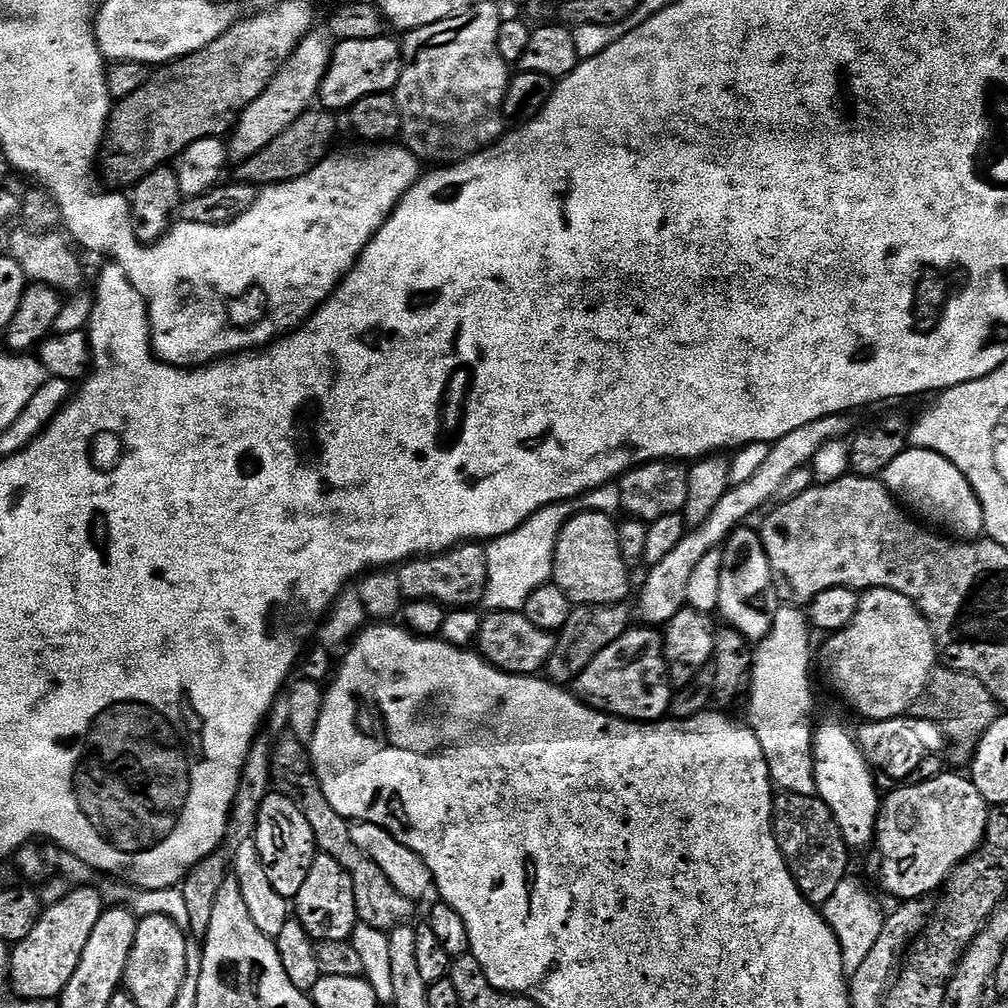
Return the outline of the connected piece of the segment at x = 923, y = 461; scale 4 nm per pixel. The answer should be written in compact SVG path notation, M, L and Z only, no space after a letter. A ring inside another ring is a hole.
M909 446L886 466L882 483L909 513L953 537L976 538L984 532L984 511L966 474L942 454Z

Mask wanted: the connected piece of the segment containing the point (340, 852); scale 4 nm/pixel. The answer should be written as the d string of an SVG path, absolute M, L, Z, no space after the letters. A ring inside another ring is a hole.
M284 734L281 740L275 741L272 750L272 783L271 787L277 792L281 792L298 810L302 810L302 815L306 817L306 822L310 822L310 830L314 830L317 849L323 855L334 858L346 874L350 874L350 882L354 882L354 902L356 903L357 921L366 926L372 926L378 930L389 933L399 924L409 923L415 914L417 905L410 898L398 894L394 886L390 886L390 878L362 854L361 848L354 843L354 838L350 838L350 824L341 818L338 810L326 802L326 794L322 794L322 786L316 777L316 771L312 768L312 757L309 749L298 738L291 734Z

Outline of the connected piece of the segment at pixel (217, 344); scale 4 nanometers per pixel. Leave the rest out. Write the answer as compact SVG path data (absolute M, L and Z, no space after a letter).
M389 142L383 146L369 147L367 149L369 152L360 152L357 156L329 155L321 160L318 166L314 166L306 174L302 174L302 178L294 178L281 184L269 184L261 187L254 206L250 206L250 210L246 210L246 214L242 214L237 220L214 226L180 220L173 223L169 227L168 233L153 245L145 244L144 241L136 237L132 206L129 197L124 194L116 194L120 196L105 194L100 200L92 200L92 204L88 204L88 220L72 220L72 212L68 212L68 217L62 221L62 224L67 235L81 249L84 247L88 252L109 252L112 255L109 257L115 263L120 264L122 270L126 270L126 278L130 278L134 290L138 290L138 294L142 294L144 303L148 305L148 324L152 327L152 350L156 359L161 360L164 364L173 364L176 368L198 368L223 360L225 356L235 356L237 352L259 350L271 344L273 340L280 339L289 330L299 328L336 291L336 287L343 282L345 276L356 265L357 258L364 253L364 247L371 242L374 234L378 234L381 226L392 217L393 210L400 205L400 199L407 194L408 188L414 186L414 182L422 175L422 162L419 158L407 148L403 146L395 148L396 146L395 143Z

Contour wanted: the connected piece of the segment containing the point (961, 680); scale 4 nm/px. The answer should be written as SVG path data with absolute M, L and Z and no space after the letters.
M937 667L928 680L928 688L922 697L923 707L928 707L927 719L944 731L945 737L950 741L952 748L952 760L956 764L967 765L973 759L976 745L986 734L986 730L996 721L998 705L990 690L965 672L959 672L953 668Z

